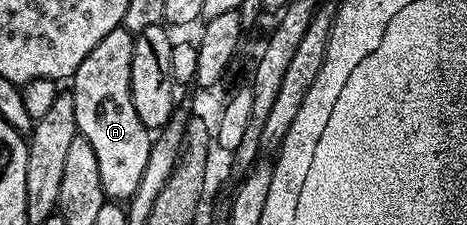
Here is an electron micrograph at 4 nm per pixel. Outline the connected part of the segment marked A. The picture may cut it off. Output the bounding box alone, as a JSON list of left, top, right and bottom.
[70,26,153,202]

